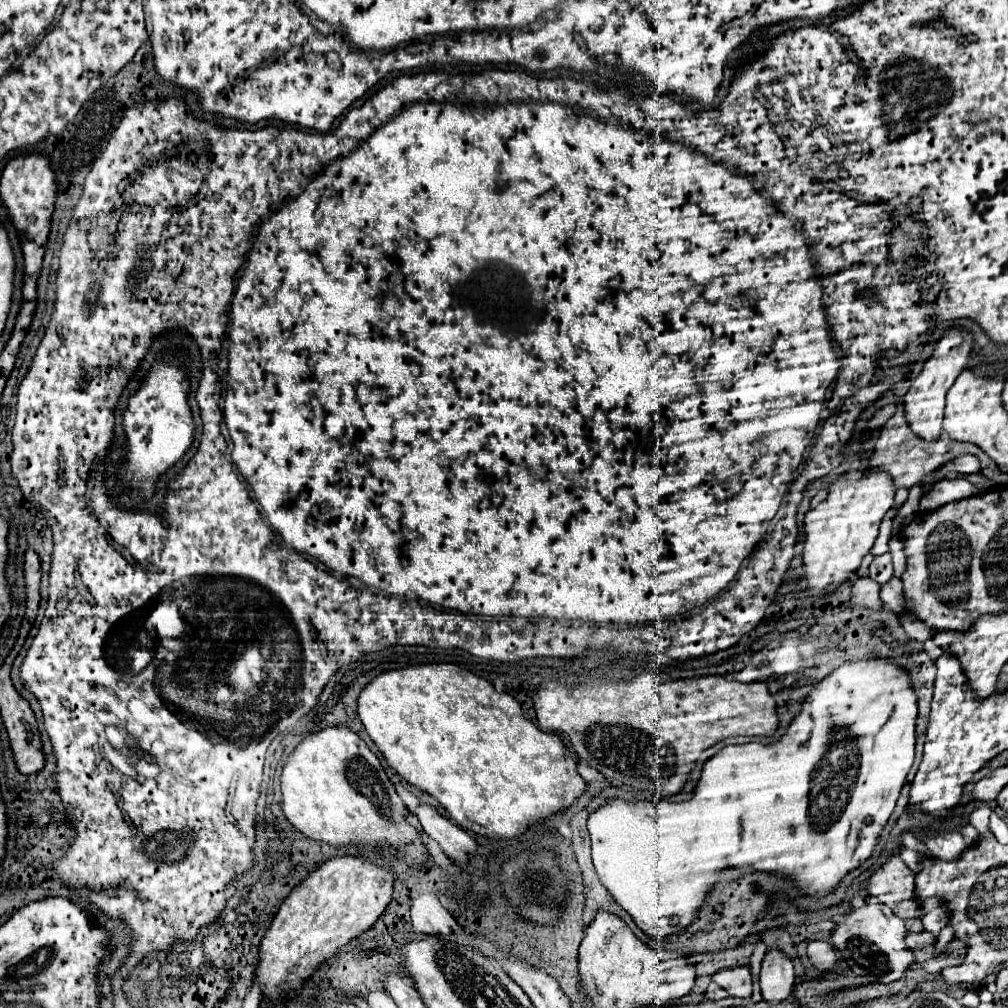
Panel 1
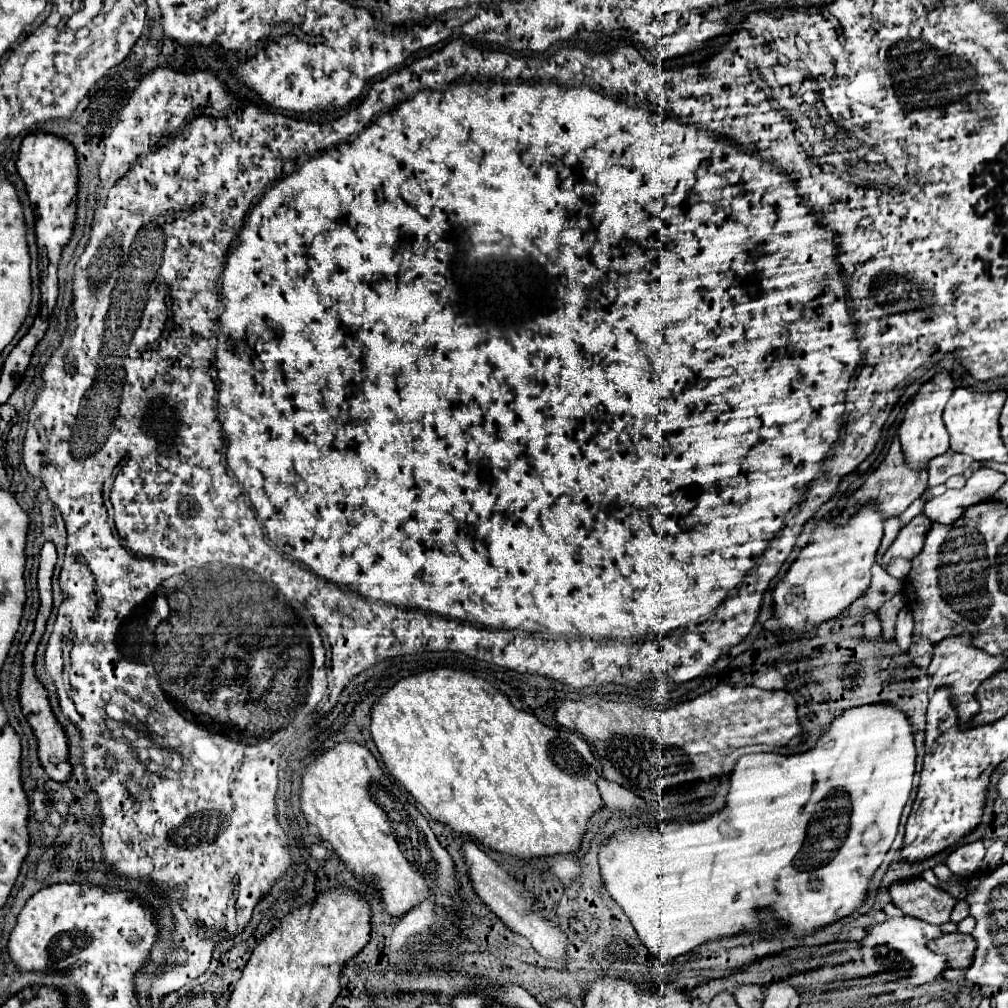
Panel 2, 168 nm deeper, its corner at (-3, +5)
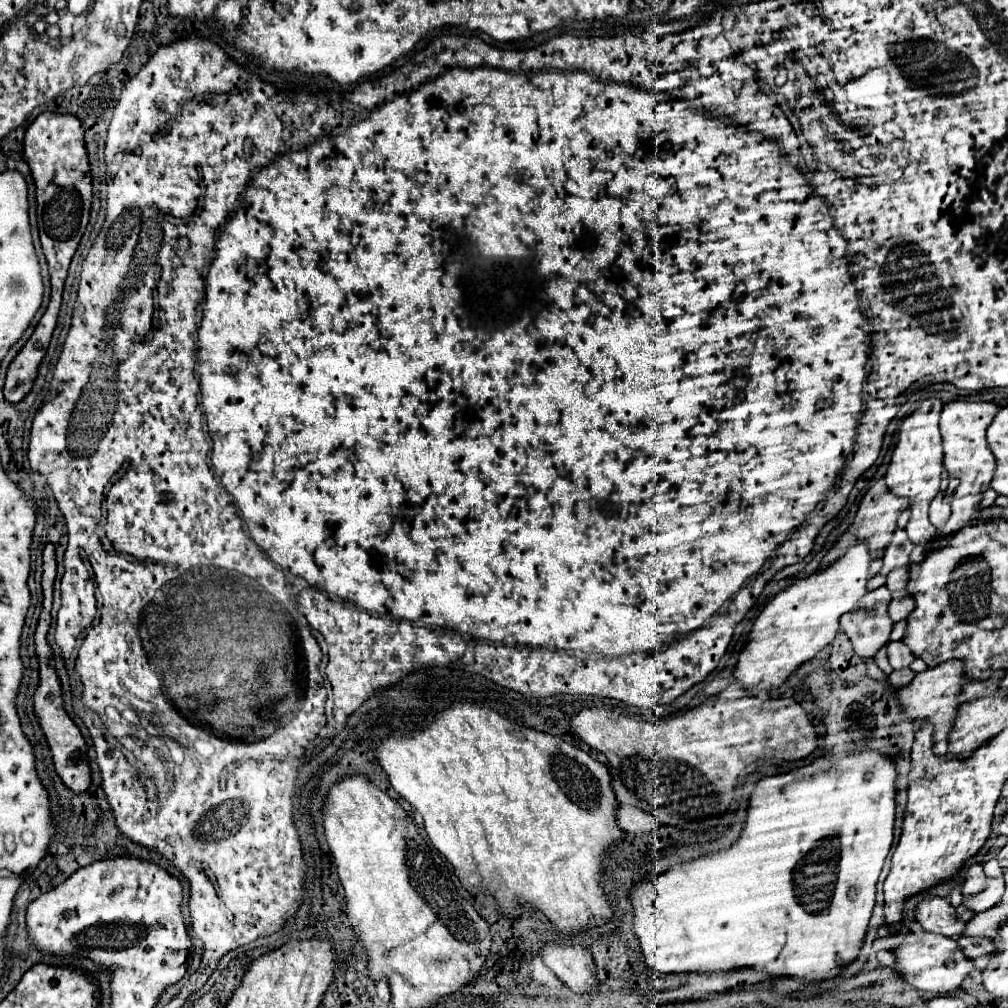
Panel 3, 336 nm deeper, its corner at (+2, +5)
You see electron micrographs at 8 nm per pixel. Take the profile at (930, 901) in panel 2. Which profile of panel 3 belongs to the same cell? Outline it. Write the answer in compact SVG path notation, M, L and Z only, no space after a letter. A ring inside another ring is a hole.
M927 895L917 907L917 921L925 931L939 933L945 937L961 937L965 933L965 921L949 905L947 899Z

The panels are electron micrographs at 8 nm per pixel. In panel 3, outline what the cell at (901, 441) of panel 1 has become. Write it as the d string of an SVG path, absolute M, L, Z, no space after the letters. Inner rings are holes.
M883 489L881 493L867 493L865 497L863 497L863 501L861 501L861 505L859 505L859 511L857 511L857 515L855 515L855 521L853 521L853 525L849 527L849 531L843 535L843 539L841 541L837 541L835 543L835 547L823 557L823 561L821 561L821 567L819 569L827 569L829 565L833 565L843 553L845 553L845 549L847 547L851 547L851 545L855 545L855 539L857 541L863 541L863 543L867 543L867 547L869 547L869 555L871 555L871 559L881 559L883 557L883 553L885 553L885 549L887 549L887 545L891 543L891 535L895 533L895 529L897 529L897 517L901 515L901 511L905 511L909 507L909 501L907 499L901 499L901 497L895 497L893 493L889 493L887 489Z

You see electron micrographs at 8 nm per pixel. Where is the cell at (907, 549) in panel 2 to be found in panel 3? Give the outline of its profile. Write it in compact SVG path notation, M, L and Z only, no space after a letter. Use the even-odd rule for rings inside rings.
M927 399L919 405L919 409L903 419L899 441L893 451L885 483L887 489L897 497L907 497L911 507L911 517L907 523L907 531L913 543L925 545L935 537L935 527L929 521L929 503L939 493L941 473L943 473L943 453L941 453L941 435L939 435L939 413L941 413L941 401L939 399Z

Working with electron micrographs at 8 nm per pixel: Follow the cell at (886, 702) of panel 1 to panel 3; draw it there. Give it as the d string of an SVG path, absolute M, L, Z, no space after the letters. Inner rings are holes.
M863 751L863 753L855 753L855 755L847 755L843 759L839 759L833 769L829 773L819 773L811 779L801 779L795 781L793 785L785 787L781 793L763 793L763 791L755 791L747 809L747 821L745 827L741 831L739 841L721 853L713 853L707 855L703 859L695 859L691 863L683 863L683 865L675 865L669 873L659 875L655 881L651 883L639 883L635 885L633 893L631 893L631 903L633 903L633 931L641 943L643 955L647 959L647 963L657 969L663 975L671 975L671 973L715 973L715 971L737 971L737 969L755 969L755 971L763 971L769 977L793 977L793 979L801 979L803 985L807 983L819 983L819 981L829 981L833 977L837 977L841 973L841 969L845 969L847 965L851 965L857 957L859 951L865 943L865 935L869 931L869 919L873 915L873 907L875 907L875 885L881 873L881 867L885 863L885 857L891 849L893 843L893 821L895 821L895 781L897 781L897 771L895 771L895 763L875 751ZM829 839L837 839L839 841L839 863L837 863L837 873L835 873L835 883L833 889L823 889L823 897L797 897L797 889L795 889L795 867L797 863L811 853L813 849L817 849L823 841Z

